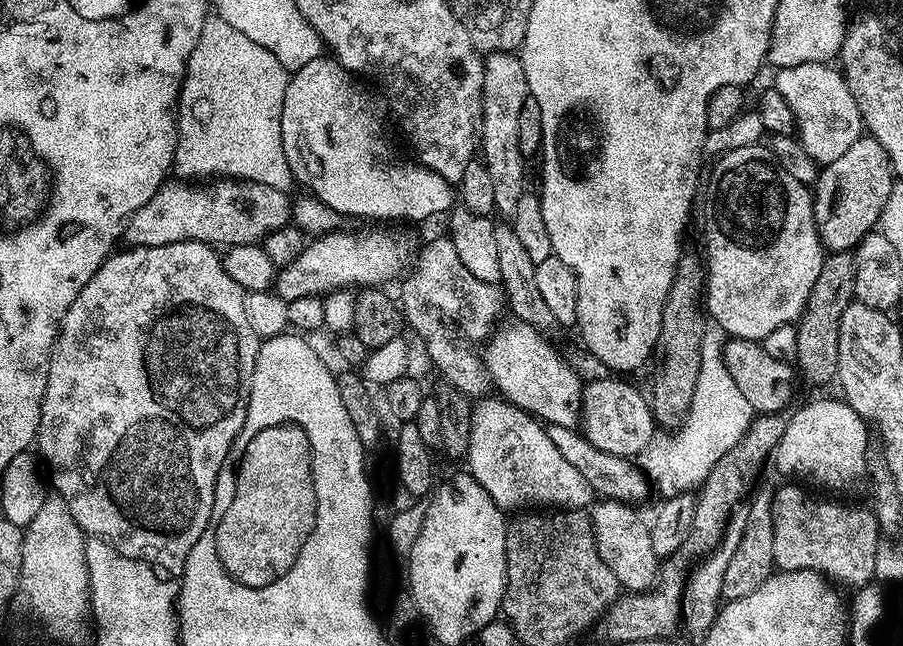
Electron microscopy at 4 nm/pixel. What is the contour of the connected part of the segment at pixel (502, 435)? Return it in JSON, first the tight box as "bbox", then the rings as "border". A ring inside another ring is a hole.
{"bbox":[467,398,594,510],"border":[[[484,398],[473,407],[472,429],[470,430],[470,442],[468,443],[467,471],[494,498],[494,502],[502,510],[508,508],[520,508],[516,510],[584,510],[593,503],[594,493],[590,482],[562,458],[558,446],[550,442],[550,434],[541,424],[541,421],[529,412],[523,412],[503,398]]]}

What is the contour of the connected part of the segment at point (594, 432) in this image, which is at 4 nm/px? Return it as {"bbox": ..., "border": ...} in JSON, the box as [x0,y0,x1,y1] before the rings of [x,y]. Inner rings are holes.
{"bbox":[580,378,654,458],"border":[[[611,378],[606,381],[590,381],[582,388],[580,398],[580,424],[582,434],[598,450],[615,456],[626,456],[629,458],[639,457],[642,449],[652,441],[654,435],[654,421],[652,419],[652,405],[632,384],[627,384],[627,379]]]}

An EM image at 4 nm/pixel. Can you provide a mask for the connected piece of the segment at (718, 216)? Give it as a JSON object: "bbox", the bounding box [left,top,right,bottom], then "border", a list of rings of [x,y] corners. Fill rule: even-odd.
{"bbox":[704,144,826,342],"border":[[[744,144],[741,148],[732,148],[712,168],[708,176],[708,201],[704,204],[704,240],[708,243],[708,260],[706,256],[706,312],[712,320],[728,332],[729,337],[737,340],[759,340],[763,342],[766,334],[778,330],[778,326],[796,324],[800,315],[804,312],[806,302],[810,298],[810,290],[814,290],[814,282],[818,282],[818,274],[822,274],[822,262],[826,255],[826,249],[820,242],[820,235],[816,229],[814,218],[814,196],[809,185],[798,182],[790,170],[786,170],[776,161],[772,149],[764,144]]]}

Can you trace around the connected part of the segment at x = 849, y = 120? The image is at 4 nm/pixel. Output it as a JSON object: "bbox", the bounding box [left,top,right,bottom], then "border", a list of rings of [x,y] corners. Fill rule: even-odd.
{"bbox":[774,62,865,166],"border":[[[825,62],[781,68],[775,73],[774,80],[778,94],[786,98],[796,119],[795,135],[818,166],[834,162],[834,158],[842,158],[842,154],[846,154],[846,150],[850,150],[865,131],[858,102],[854,102],[854,94],[850,94],[843,71],[836,69],[835,72],[832,67],[831,63]]]}

